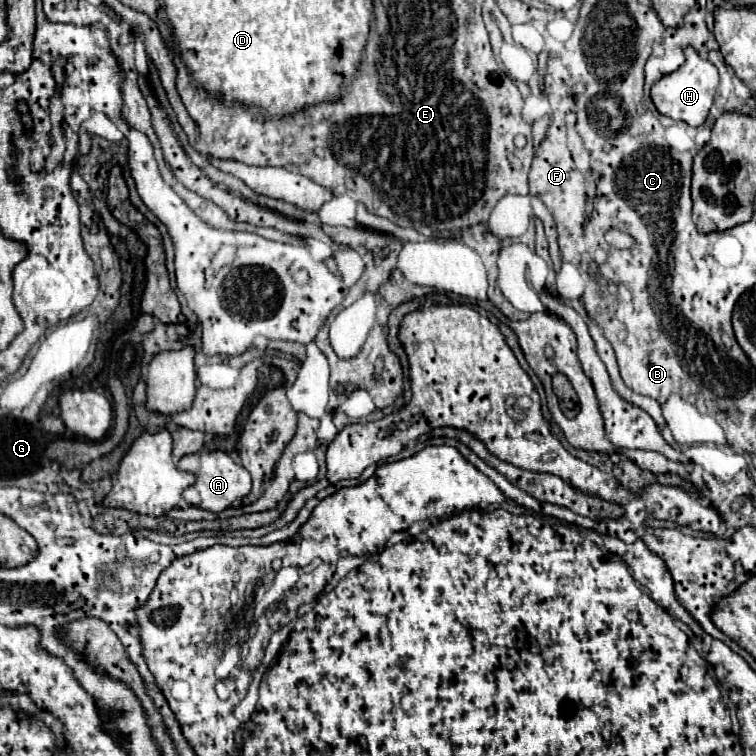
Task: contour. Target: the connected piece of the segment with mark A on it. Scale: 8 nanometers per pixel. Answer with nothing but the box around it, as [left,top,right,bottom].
[177,451,251,513]

